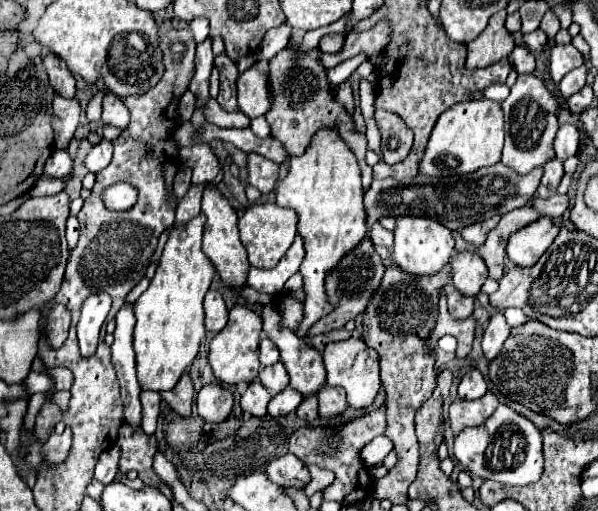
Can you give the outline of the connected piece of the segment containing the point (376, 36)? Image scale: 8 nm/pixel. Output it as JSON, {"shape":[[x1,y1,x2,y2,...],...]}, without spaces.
{"shape":[[381,20,377,26,373,26,371,30,365,32,351,32,347,34,345,46,339,54,323,54,319,56,319,62,323,64,323,68,333,68,339,62,359,54,359,52,367,52,369,56,373,56,375,52,381,52,389,40,391,40,391,26,387,20]]}

